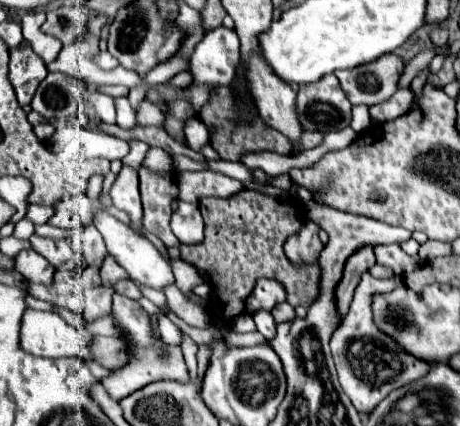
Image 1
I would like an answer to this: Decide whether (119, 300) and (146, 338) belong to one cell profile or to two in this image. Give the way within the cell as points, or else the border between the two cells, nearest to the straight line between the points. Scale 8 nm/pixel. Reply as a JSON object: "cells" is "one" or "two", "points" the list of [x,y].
{"cells":"one","points":[[129,320]]}

